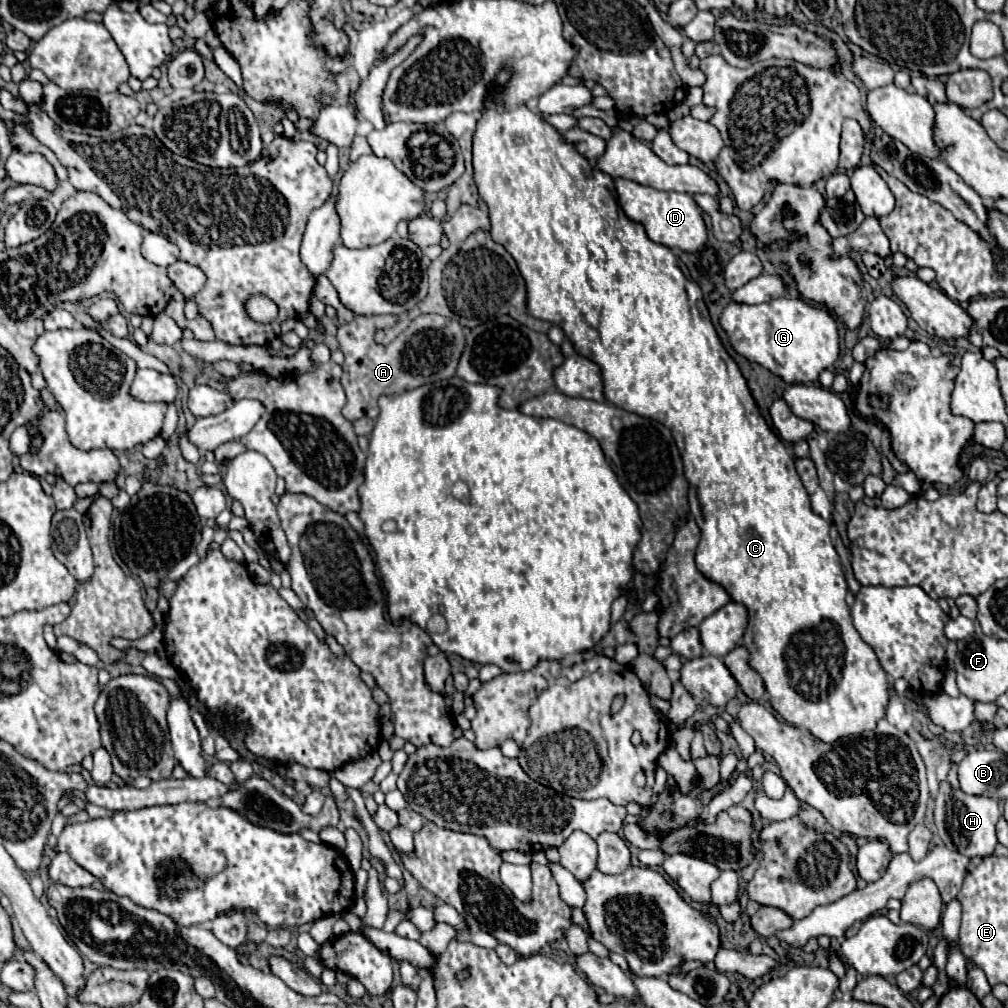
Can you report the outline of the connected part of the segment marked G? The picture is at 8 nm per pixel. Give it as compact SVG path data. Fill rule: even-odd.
M779 297L761 305L731 301L721 313L721 327L739 355L763 365L789 385L817 383L821 371L839 359L839 333L833 315L801 299Z

